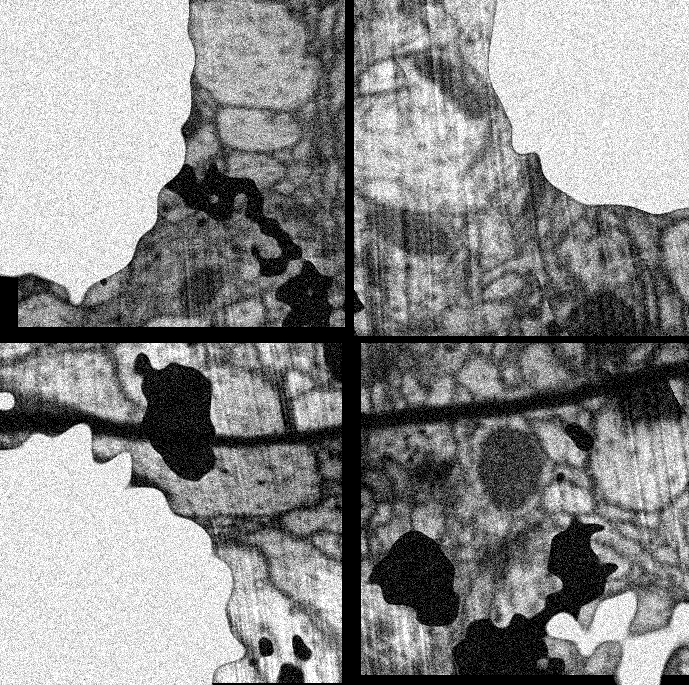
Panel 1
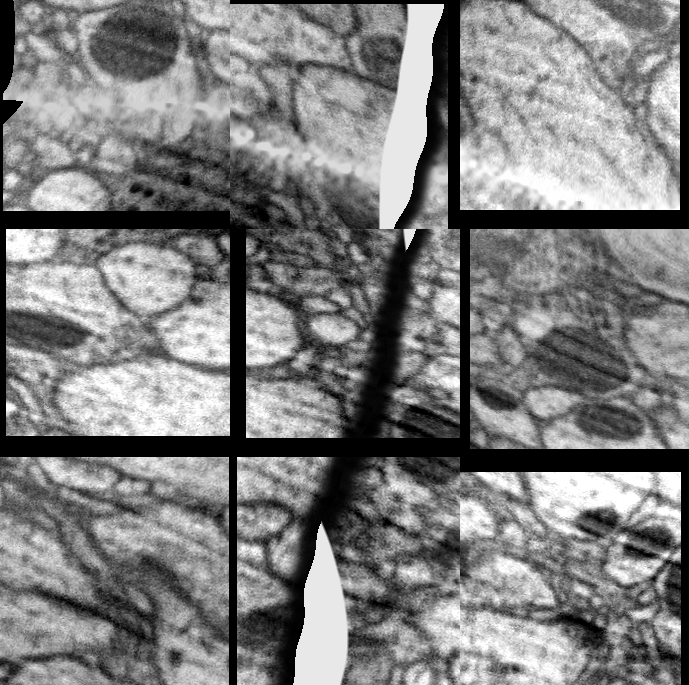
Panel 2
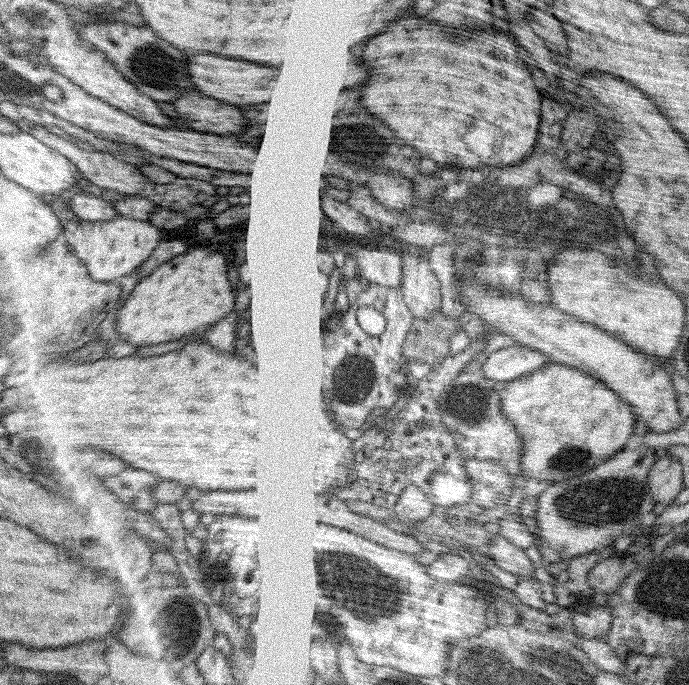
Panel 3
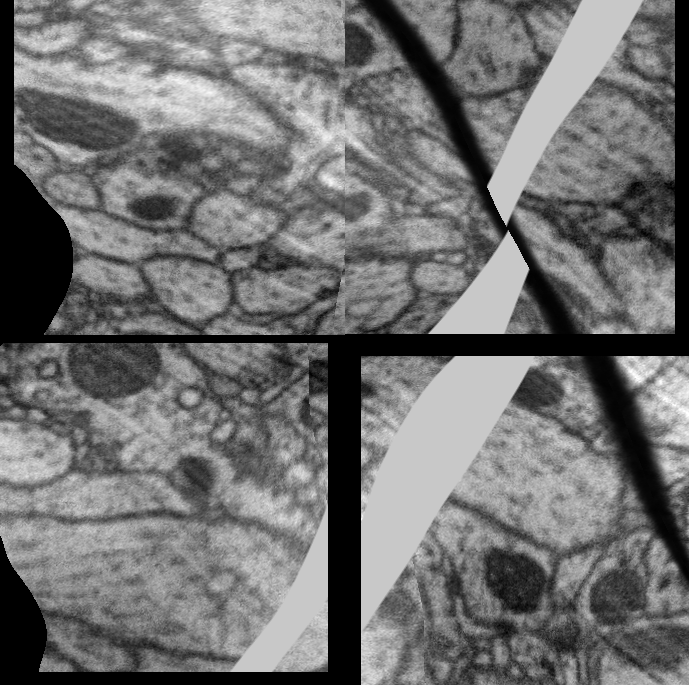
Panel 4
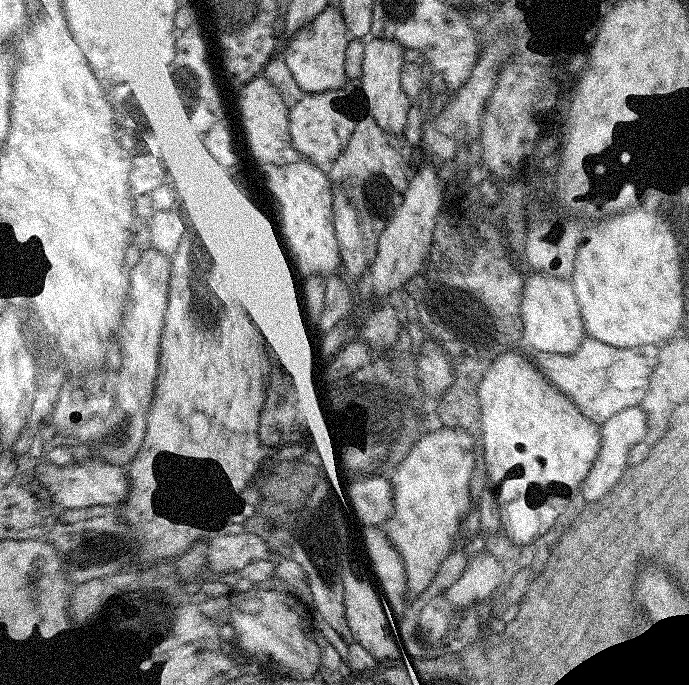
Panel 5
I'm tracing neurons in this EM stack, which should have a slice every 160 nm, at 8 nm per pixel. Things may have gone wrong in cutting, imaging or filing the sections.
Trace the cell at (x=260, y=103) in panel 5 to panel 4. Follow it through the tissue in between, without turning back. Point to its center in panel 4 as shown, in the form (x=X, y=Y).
(x=250, y=350)

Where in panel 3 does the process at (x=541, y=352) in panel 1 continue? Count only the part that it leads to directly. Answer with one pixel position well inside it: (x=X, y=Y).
(x=385, y=268)

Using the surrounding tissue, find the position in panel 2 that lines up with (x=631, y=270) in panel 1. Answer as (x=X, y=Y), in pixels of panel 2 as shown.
(x=619, y=329)

